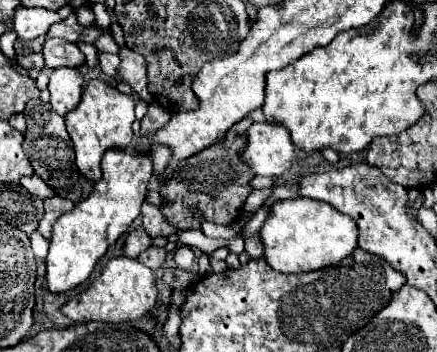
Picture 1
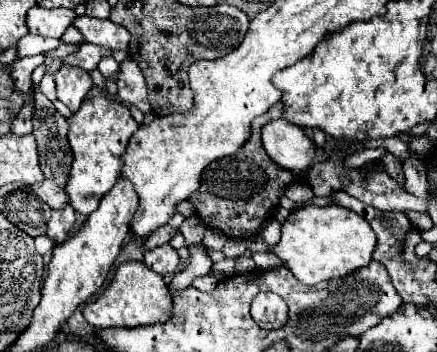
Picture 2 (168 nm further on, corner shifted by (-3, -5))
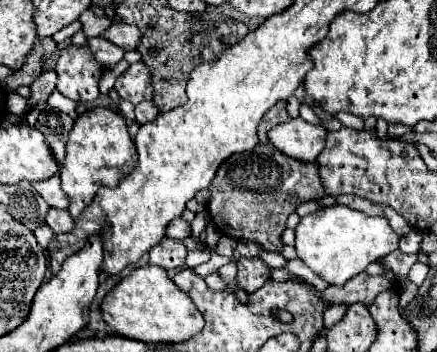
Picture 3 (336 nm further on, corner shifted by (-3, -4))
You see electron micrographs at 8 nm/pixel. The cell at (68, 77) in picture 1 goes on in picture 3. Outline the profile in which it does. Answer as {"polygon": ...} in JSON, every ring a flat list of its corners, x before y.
{"polygon":[[66,46,60,50,60,58,56,62,56,74,58,74,58,92,66,98,72,98,76,102,92,102,100,96,98,82,108,70,100,62,94,60,90,48,84,46]]}

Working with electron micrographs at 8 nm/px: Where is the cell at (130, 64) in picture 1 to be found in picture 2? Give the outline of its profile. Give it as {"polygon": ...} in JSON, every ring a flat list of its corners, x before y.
{"polygon":[[124,59,120,63,118,69,118,97,120,101,128,103,128,105,136,105,142,113,150,113,150,103,146,99,146,79,138,67,138,63,134,63,134,59]]}

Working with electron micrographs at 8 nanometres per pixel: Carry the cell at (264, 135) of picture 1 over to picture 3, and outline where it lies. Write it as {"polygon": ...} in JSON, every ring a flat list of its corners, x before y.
{"polygon":[[292,118,286,124,280,124,270,130,270,142,290,158,302,162,314,162,316,156,324,150,326,128,310,124,306,120]]}

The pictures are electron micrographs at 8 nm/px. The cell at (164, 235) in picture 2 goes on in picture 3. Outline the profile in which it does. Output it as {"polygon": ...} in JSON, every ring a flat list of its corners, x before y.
{"polygon":[[178,218,174,222,170,222,170,226,166,228,166,236,170,238,178,238,178,240,184,240,190,236,190,222]]}

